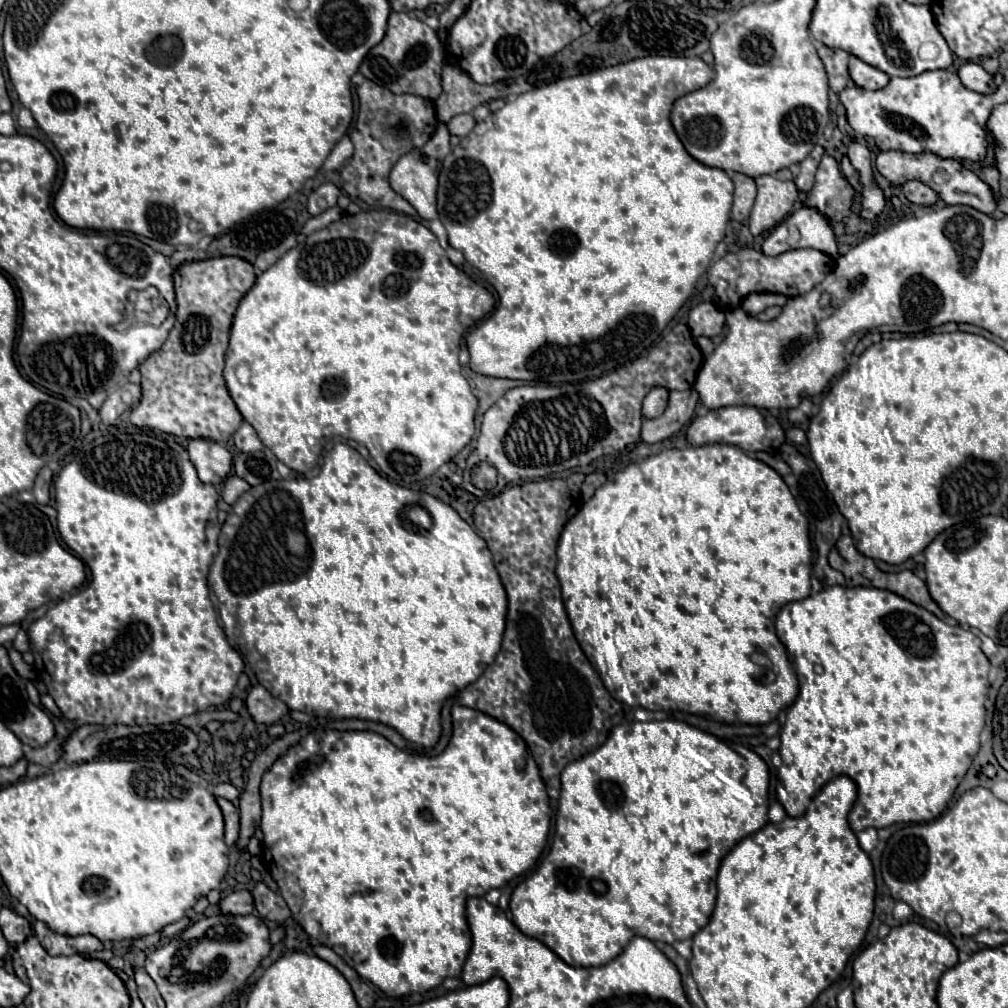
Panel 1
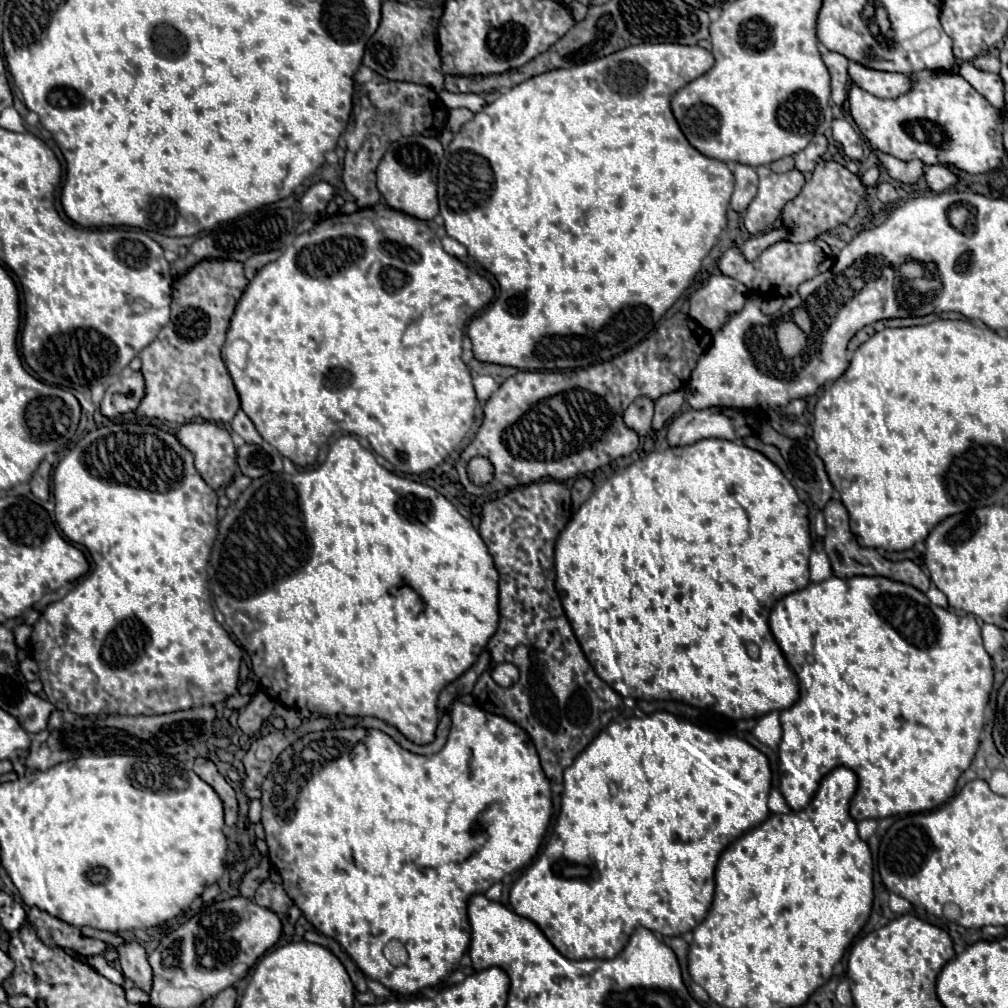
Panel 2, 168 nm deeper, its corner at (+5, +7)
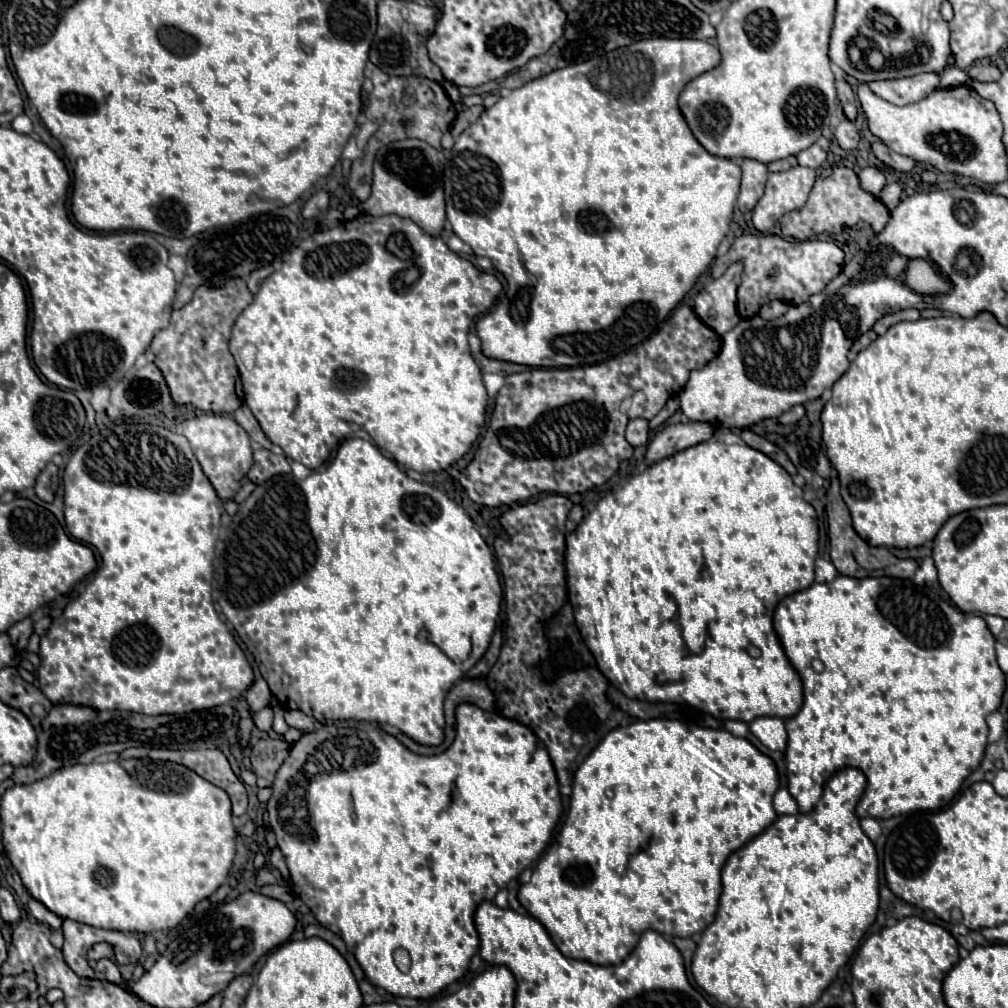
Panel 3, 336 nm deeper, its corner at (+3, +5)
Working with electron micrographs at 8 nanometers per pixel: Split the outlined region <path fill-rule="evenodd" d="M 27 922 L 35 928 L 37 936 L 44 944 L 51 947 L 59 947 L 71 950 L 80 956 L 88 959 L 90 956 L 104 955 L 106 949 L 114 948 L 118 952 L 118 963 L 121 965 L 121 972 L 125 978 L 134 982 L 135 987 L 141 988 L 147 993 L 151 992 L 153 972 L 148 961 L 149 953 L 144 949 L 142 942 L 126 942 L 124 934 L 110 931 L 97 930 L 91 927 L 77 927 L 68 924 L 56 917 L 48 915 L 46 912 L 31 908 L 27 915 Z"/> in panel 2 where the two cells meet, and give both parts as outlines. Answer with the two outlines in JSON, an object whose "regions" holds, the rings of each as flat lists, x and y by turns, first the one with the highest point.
{"regions":[[[31,908,27,922,35,928,37,936,44,944,71,950,88,959,90,956,104,955,109,948,102,940,82,936,79,927,48,915,46,912]],[[79,927,82,936,102,940,118,952,118,963,125,978,134,982,135,987,147,993,151,992,153,972,148,961,149,953,142,942,126,942,124,934,97,930,91,927]]]}

